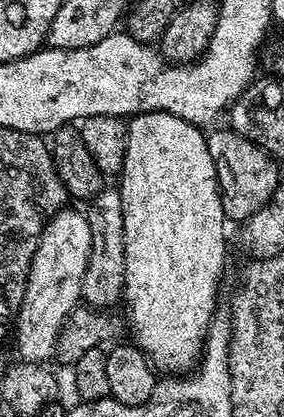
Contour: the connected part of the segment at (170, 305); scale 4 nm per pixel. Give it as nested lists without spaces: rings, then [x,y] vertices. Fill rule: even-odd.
[[[149,109],[144,114],[137,114],[127,123],[128,139],[126,140],[126,156],[124,166],[118,175],[118,189],[122,196],[122,216],[124,217],[124,235],[126,236],[126,276],[124,277],[123,305],[128,305],[128,322],[132,325],[131,341],[137,346],[157,371],[168,376],[180,376],[191,371],[200,360],[204,348],[204,339],[208,337],[208,326],[212,323],[216,310],[216,289],[220,286],[220,277],[224,274],[224,226],[226,219],[220,185],[216,183],[214,160],[210,156],[210,148],[205,131],[199,126],[192,126],[178,116],[168,114],[164,110]]]

